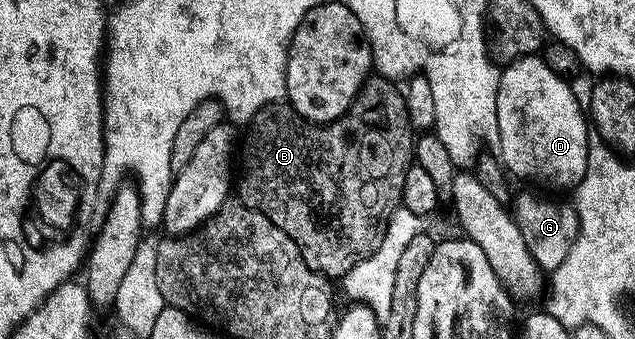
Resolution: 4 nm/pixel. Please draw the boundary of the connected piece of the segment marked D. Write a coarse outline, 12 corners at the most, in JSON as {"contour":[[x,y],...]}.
{"contour":[[543,55],[501,71],[505,169],[575,189],[590,124]]}

